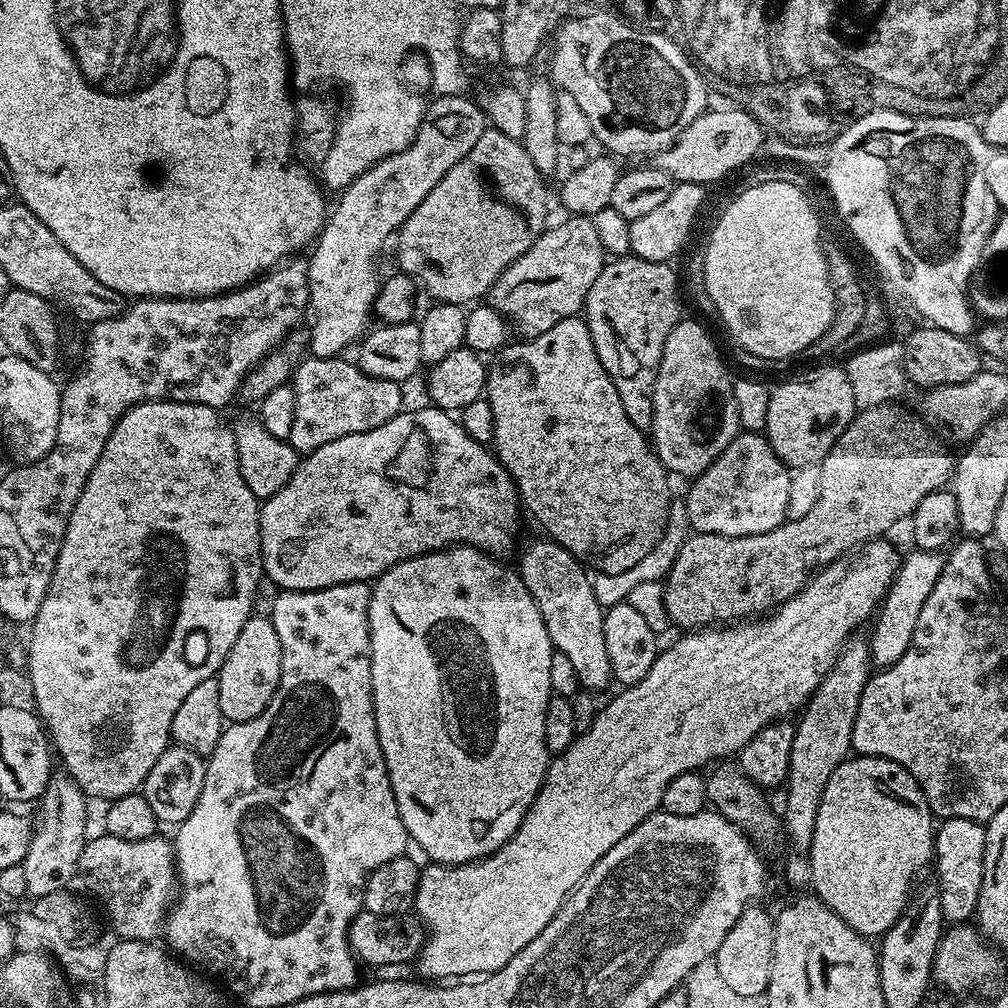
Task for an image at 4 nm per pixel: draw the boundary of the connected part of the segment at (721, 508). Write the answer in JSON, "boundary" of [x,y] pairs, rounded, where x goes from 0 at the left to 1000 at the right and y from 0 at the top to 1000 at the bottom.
{"boundary":[[[735,428],[733,433],[712,450],[712,454],[695,472],[686,477],[687,485],[679,496],[688,529],[699,528],[713,532],[743,532],[744,530],[760,530],[771,524],[782,515],[784,502],[784,478],[786,468],[782,461],[776,459],[772,450],[762,440],[761,432],[753,429]]]}

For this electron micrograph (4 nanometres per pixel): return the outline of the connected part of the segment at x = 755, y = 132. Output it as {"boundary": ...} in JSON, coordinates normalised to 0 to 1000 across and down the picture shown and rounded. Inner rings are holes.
{"boundary":[[[729,105],[700,109],[669,142],[652,151],[649,155],[650,166],[665,173],[668,180],[676,183],[697,183],[705,185],[709,179],[725,173],[737,163],[745,164],[751,158],[750,150],[758,143],[759,128],[743,111]],[[707,110],[707,111],[706,111]]]}

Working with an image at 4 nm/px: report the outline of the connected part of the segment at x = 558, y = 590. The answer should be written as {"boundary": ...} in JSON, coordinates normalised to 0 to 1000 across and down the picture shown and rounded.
{"boundary":[[[547,534],[528,536],[516,552],[516,575],[530,593],[538,609],[538,617],[546,629],[551,646],[562,649],[573,669],[576,684],[592,685],[608,678],[605,653],[601,649],[599,608],[590,593],[587,576],[580,561]]]}

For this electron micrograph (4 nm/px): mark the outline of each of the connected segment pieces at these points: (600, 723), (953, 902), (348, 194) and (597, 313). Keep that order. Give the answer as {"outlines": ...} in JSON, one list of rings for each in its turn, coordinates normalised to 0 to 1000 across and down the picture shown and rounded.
{"outlines":[[[[881,534],[864,536],[848,550],[828,556],[826,560],[820,560],[818,563],[813,564],[803,574],[795,587],[788,589],[788,593],[784,593],[757,613],[746,613],[741,617],[726,617],[721,621],[699,621],[693,625],[684,626],[679,629],[676,635],[669,636],[664,643],[660,642],[651,652],[649,661],[645,661],[645,669],[641,669],[641,673],[637,673],[637,677],[616,682],[615,688],[600,702],[598,699],[592,705],[585,724],[574,727],[567,735],[566,740],[562,745],[555,747],[545,757],[540,779],[536,781],[536,787],[530,792],[526,804],[521,808],[518,819],[514,819],[512,826],[495,843],[486,849],[479,849],[477,853],[469,853],[466,857],[445,859],[429,855],[424,858],[426,861],[422,860],[418,864],[411,905],[423,922],[423,932],[421,939],[417,941],[417,947],[412,953],[412,963],[418,964],[421,967],[418,969],[422,973],[444,974],[449,970],[468,970],[473,966],[493,964],[498,958],[502,958],[502,954],[506,954],[506,950],[510,950],[510,946],[514,946],[514,942],[518,942],[518,938],[530,935],[530,931],[534,931],[534,927],[538,927],[538,923],[542,923],[542,919],[554,907],[554,903],[563,893],[563,888],[579,874],[581,867],[585,867],[585,863],[598,851],[601,843],[605,843],[613,835],[617,835],[617,831],[621,831],[621,827],[625,827],[625,823],[629,823],[629,819],[636,817],[642,810],[647,809],[656,801],[657,788],[661,784],[661,780],[665,780],[665,776],[669,776],[669,772],[673,772],[673,768],[698,764],[707,756],[729,751],[740,740],[740,736],[744,736],[744,732],[748,732],[748,728],[752,728],[752,724],[756,724],[762,718],[769,718],[771,714],[777,714],[793,707],[810,687],[811,681],[815,678],[829,659],[829,654],[832,653],[833,646],[837,644],[838,639],[846,634],[848,627],[845,626],[856,615],[864,616],[874,597],[877,596],[877,591],[880,589],[881,583],[884,582],[885,575],[888,574],[895,557],[895,548],[892,548],[883,537],[884,535]]],[[[942,812],[929,821],[927,842],[927,862],[933,876],[931,896],[935,899],[938,914],[944,919],[952,919],[963,914],[968,907],[970,887],[974,887],[976,852],[978,851],[977,818],[970,813]]],[[[460,93],[434,94],[432,98],[429,101],[427,99],[422,106],[421,120],[412,133],[411,141],[403,149],[376,159],[345,183],[338,189],[330,210],[328,207],[322,217],[321,225],[309,247],[310,254],[304,262],[307,303],[312,312],[312,321],[309,329],[306,329],[306,347],[310,353],[334,354],[341,345],[349,340],[352,342],[362,332],[367,323],[365,315],[369,313],[379,281],[378,274],[373,270],[373,262],[380,240],[390,235],[429,187],[468,149],[484,126],[483,115],[471,98],[466,99]]],[[[626,252],[604,257],[599,263],[597,272],[593,272],[593,276],[589,276],[589,284],[585,284],[585,292],[581,292],[581,300],[577,307],[577,315],[583,320],[585,335],[589,339],[589,347],[593,351],[601,371],[605,371],[605,379],[609,379],[609,387],[613,387],[613,396],[617,398],[617,407],[621,407],[621,415],[625,415],[625,419],[629,419],[629,423],[633,423],[633,427],[640,431],[646,430],[647,427],[647,392],[649,391],[649,383],[657,359],[657,347],[661,343],[661,335],[665,335],[665,327],[669,327],[669,323],[674,321],[677,316],[677,311],[675,311],[675,286],[671,283],[671,270],[666,266],[667,264],[663,260],[654,262],[653,260],[638,258]]]]}

